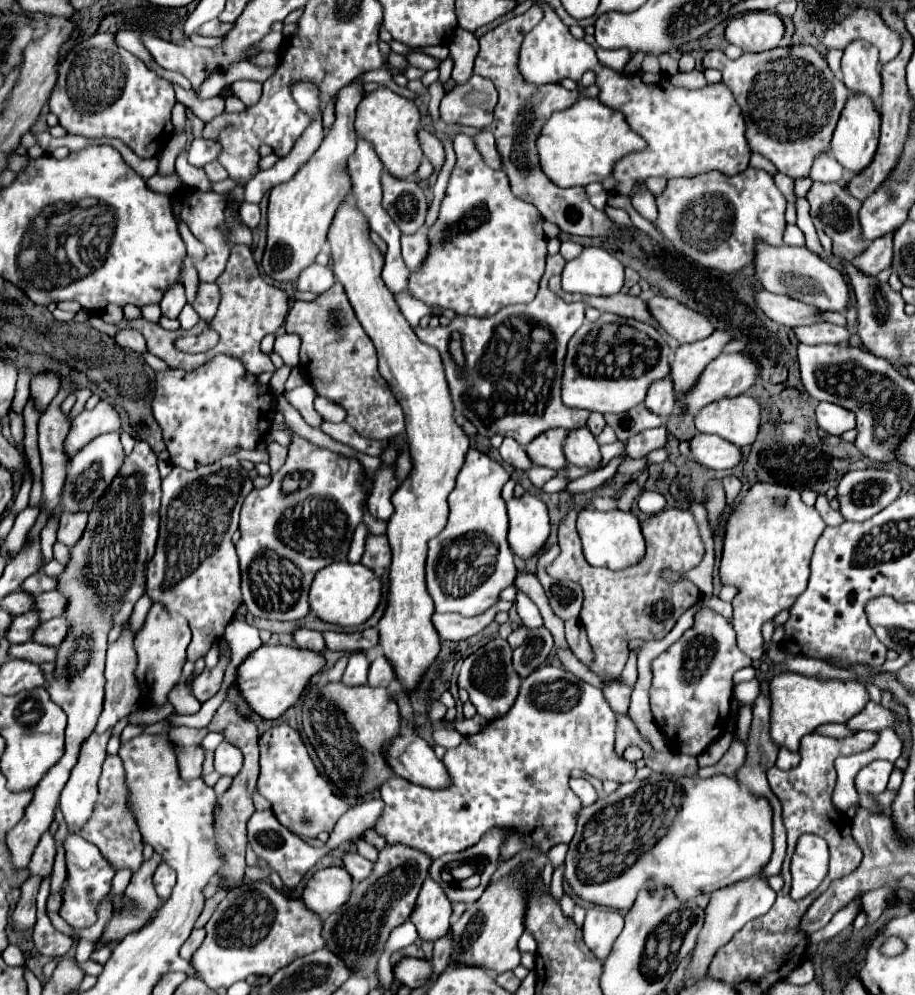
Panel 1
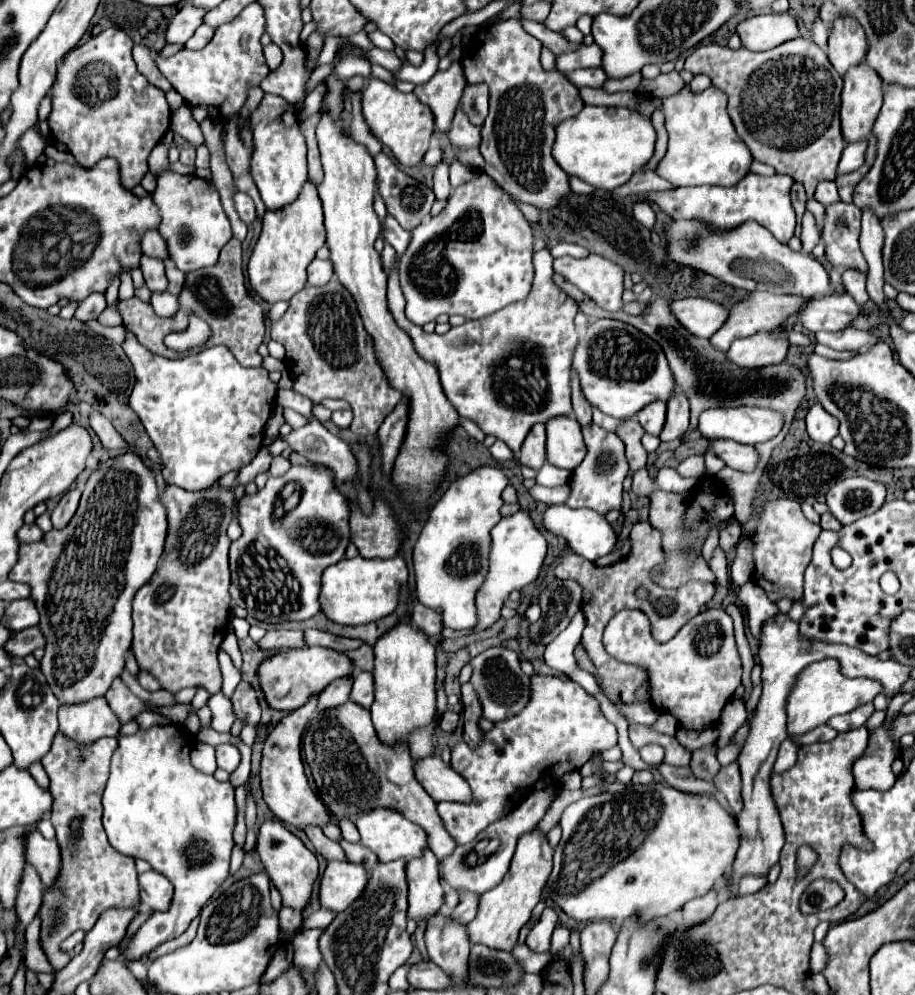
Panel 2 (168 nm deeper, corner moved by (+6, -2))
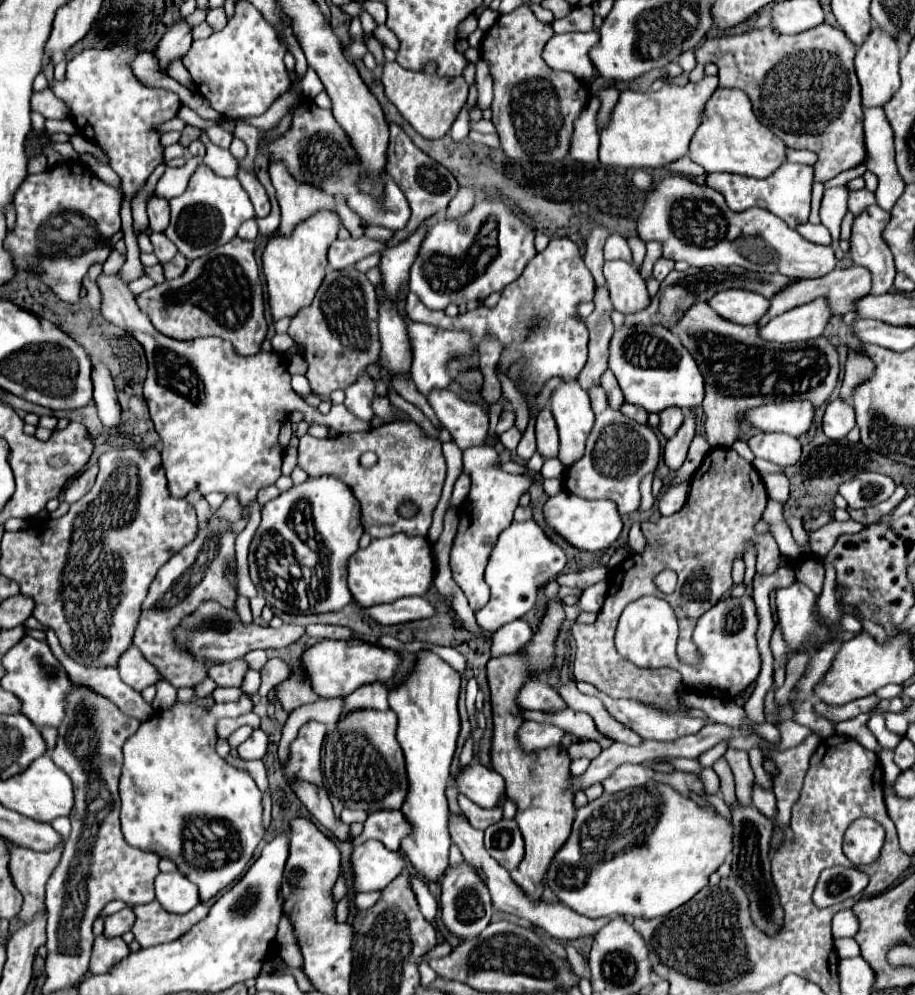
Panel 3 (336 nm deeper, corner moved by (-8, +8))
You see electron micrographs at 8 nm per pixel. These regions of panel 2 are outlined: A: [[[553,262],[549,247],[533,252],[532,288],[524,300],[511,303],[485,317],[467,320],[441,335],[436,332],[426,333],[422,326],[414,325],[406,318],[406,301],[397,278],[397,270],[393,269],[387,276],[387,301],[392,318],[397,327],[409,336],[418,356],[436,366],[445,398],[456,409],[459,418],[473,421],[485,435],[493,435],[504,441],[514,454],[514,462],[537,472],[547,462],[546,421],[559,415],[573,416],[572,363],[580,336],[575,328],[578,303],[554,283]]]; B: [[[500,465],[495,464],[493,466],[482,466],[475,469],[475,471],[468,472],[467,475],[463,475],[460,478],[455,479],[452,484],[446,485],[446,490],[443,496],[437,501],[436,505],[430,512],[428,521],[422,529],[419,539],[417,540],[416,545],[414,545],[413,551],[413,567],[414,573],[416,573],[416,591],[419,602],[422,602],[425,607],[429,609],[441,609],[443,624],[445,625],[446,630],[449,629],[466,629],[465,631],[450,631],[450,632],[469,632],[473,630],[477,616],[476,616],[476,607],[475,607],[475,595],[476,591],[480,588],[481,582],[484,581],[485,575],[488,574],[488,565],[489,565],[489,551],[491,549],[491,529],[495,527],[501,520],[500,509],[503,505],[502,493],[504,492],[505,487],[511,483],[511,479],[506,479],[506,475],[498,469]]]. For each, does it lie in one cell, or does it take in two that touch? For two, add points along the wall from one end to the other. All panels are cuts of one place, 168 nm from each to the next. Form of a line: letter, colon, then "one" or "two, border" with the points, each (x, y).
A: two, border (544, 424), (537, 422), (528, 431), (521, 444), (516, 461)
B: one

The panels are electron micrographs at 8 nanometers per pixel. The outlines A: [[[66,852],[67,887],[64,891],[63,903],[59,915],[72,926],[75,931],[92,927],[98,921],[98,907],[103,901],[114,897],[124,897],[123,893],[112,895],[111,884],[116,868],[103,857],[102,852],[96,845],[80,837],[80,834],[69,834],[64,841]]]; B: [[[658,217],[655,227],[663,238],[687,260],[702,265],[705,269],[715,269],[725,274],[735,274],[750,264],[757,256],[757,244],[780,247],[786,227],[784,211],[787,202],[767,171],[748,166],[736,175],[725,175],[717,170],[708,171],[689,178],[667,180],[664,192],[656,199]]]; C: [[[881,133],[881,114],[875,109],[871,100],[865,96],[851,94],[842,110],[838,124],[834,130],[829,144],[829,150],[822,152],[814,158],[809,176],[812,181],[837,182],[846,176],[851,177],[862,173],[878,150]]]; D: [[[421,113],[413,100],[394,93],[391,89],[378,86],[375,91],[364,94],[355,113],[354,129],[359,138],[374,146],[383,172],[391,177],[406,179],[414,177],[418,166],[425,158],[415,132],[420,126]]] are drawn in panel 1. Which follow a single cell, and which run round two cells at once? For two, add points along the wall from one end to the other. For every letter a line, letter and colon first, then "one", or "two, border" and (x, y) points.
A: one
B: one
C: two, border (828, 150), (838, 163), (846, 175)
D: one

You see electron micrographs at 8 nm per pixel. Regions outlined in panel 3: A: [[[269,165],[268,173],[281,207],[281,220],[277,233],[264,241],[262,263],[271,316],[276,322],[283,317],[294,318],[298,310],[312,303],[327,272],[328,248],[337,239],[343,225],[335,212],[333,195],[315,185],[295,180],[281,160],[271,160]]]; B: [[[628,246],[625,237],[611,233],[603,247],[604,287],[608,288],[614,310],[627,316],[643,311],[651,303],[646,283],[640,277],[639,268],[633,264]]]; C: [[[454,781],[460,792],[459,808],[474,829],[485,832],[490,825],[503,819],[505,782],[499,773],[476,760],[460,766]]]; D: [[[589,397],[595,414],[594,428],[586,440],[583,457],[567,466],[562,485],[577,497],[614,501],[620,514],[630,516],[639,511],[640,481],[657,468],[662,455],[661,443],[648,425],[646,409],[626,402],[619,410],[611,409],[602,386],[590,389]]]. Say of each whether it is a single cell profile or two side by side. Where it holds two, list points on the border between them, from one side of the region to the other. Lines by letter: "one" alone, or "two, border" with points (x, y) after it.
A: two, border (334, 210), (321, 208), (300, 220), (288, 234), (277, 233)
B: two, border (605, 260), (620, 258), (632, 263)
C: two, border (460, 794), (464, 794), (482, 807), (493, 807), (501, 801)
D: two, border (618, 410), (642, 424), (647, 424)

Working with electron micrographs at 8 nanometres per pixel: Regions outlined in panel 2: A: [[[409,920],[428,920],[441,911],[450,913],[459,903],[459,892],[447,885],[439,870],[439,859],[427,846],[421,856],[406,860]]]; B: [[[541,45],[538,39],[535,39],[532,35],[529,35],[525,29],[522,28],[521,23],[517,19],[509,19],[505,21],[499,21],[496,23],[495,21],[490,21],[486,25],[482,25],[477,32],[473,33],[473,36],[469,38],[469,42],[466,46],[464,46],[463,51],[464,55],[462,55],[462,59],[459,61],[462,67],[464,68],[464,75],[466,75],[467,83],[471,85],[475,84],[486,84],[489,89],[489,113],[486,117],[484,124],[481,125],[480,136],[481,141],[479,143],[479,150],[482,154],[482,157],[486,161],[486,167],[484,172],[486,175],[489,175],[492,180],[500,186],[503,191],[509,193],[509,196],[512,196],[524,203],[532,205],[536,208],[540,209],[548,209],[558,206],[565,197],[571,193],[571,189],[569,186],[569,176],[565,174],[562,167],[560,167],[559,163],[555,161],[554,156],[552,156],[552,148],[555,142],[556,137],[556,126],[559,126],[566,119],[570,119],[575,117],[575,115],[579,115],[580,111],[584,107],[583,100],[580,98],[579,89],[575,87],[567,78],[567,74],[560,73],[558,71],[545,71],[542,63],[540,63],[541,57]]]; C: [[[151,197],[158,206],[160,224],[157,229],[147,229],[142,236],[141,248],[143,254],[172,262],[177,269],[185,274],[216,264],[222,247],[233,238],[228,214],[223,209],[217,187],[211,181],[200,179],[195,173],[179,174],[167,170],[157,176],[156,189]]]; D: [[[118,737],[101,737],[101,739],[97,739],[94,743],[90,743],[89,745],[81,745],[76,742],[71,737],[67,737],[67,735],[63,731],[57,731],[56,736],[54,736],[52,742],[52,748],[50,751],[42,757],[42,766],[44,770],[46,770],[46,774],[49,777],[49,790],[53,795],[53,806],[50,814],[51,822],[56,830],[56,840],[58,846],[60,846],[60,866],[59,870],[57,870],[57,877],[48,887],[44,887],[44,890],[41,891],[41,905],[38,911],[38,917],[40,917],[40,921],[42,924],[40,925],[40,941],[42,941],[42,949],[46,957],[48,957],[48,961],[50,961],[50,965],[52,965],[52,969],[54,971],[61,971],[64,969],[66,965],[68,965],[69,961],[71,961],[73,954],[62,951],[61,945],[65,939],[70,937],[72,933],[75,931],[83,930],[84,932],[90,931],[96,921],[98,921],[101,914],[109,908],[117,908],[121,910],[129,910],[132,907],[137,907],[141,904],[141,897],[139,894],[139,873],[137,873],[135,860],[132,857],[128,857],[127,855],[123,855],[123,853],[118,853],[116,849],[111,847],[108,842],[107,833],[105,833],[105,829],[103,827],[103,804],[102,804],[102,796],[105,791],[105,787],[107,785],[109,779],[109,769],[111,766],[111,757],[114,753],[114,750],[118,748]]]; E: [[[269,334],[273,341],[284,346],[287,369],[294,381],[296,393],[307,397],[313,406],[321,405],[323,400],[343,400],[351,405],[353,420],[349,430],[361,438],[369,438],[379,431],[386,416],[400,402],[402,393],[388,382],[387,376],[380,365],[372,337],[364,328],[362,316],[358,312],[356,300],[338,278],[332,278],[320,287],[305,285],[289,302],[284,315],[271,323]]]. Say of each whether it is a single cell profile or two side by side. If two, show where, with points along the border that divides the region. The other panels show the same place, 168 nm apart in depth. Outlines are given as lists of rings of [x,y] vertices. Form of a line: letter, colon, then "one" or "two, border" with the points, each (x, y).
A: two, border (441, 877), (440, 883), (443, 889), (442, 907), (444, 910)
B: one
C: two, border (157, 229), (157, 232), (165, 242), (168, 260)
D: one
E: one

